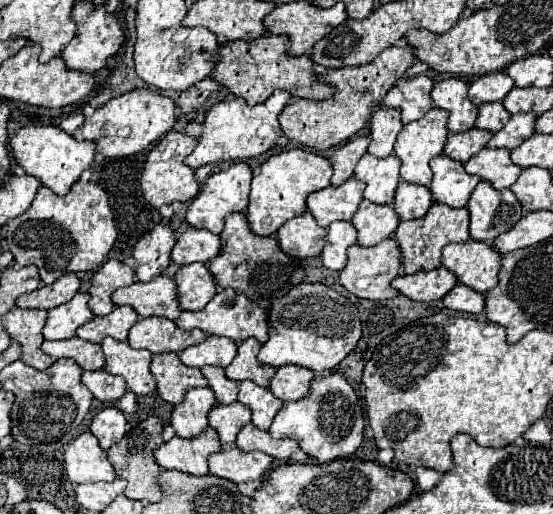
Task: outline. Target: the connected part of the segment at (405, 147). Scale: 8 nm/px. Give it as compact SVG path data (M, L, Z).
M434 107L432 111L428 111L428 115L424 115L424 119L420 119L416 123L408 123L404 127L404 133L398 135L394 153L402 161L400 175L402 175L404 181L418 183L418 185L428 185L432 181L432 171L430 171L428 163L434 157L442 155L442 151L444 151L444 143L448 139L448 127L446 127L446 123L448 123L448 111Z

